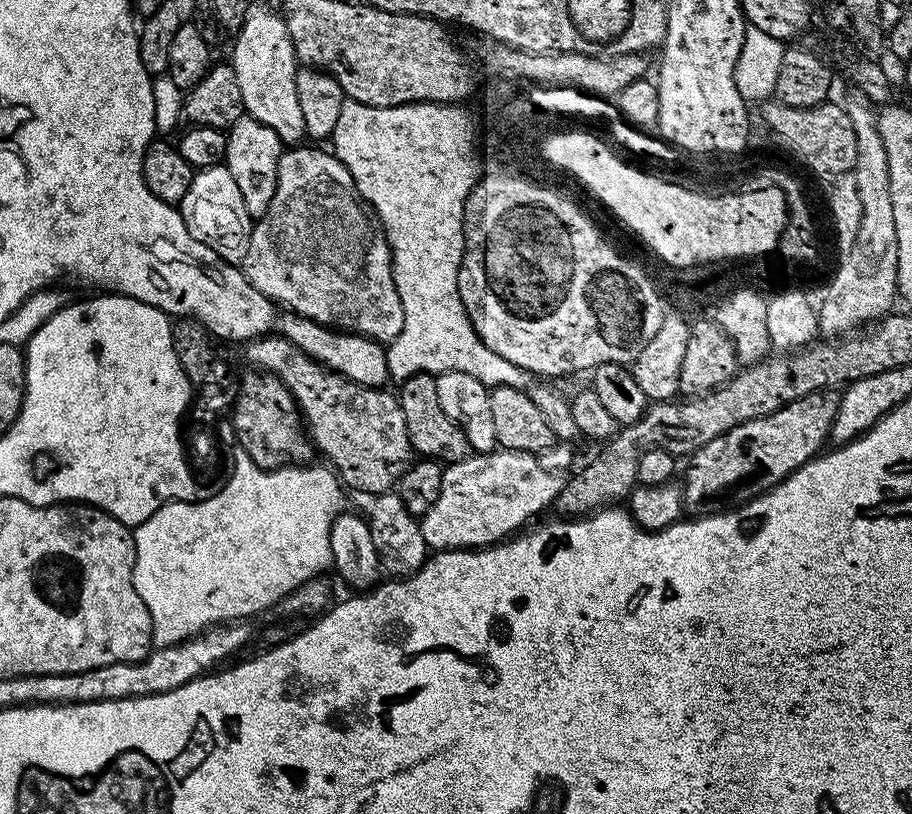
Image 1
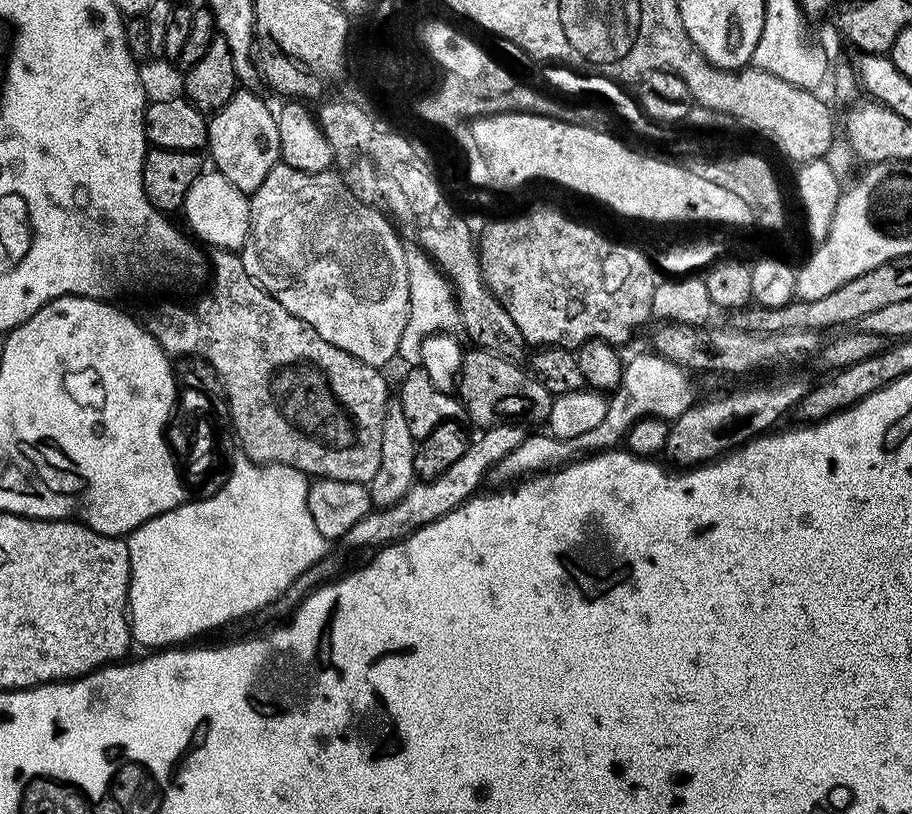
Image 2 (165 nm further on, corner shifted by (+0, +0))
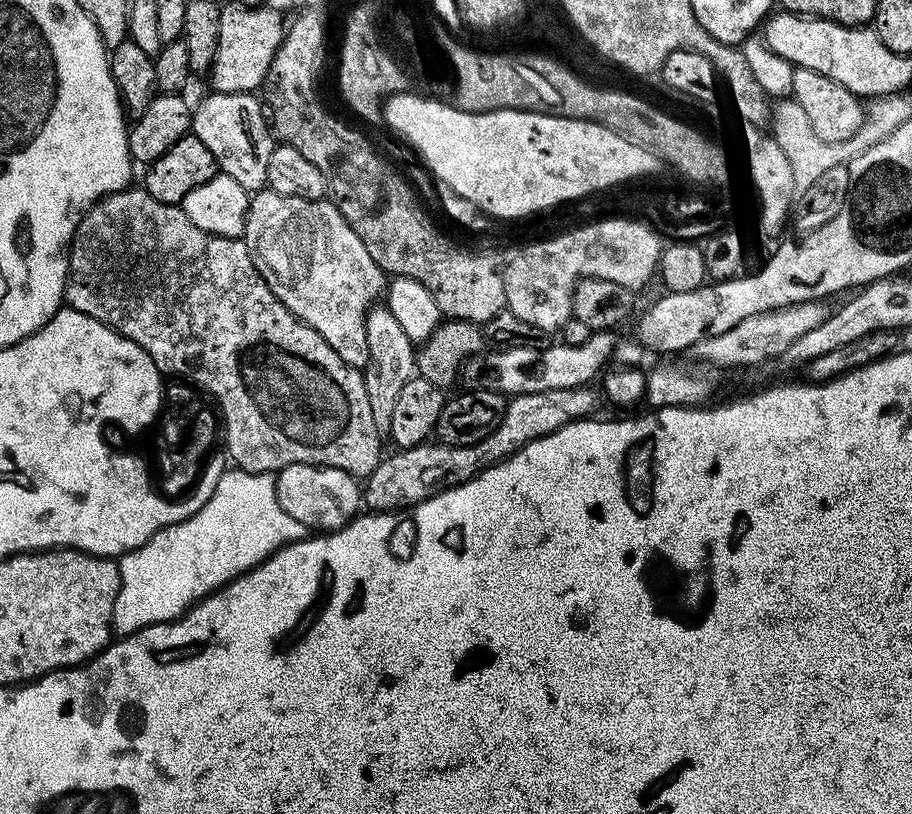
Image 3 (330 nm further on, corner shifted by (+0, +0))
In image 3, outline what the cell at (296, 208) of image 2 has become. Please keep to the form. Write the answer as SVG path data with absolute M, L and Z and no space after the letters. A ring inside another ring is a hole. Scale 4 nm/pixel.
M261 190L251 197L248 201L248 213L246 214L246 226L244 227L243 240L250 250L250 258L252 265L258 270L258 274L266 282L266 286L270 286L270 290L279 298L285 306L288 307L297 320L303 324L310 325L314 330L318 330L318 334L322 334L322 338L326 338L326 342L330 342L330 346L338 354L338 358L342 358L342 362L346 362L350 366L358 369L364 369L368 364L368 347L366 346L366 322L365 316L368 315L369 308L377 303L376 300L385 295L386 292L386 274L376 265L374 258L370 258L369 251L366 246L362 246L362 238L358 238L358 234L354 234L354 230L346 222L346 218L342 218L342 214L332 203L331 199L321 198L318 200L307 200L306 198L294 198L293 196L279 196L277 192L271 190Z

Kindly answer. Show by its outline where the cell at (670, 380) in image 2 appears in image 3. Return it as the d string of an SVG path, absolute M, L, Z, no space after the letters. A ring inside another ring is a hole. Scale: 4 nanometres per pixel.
M811 300L789 308L779 308L777 312L754 314L750 318L738 322L738 326L734 326L734 330L730 330L726 334L710 336L708 339L698 342L694 349L695 355L700 355L701 357L698 357L705 365L715 366L720 370L748 368L751 364L762 364L766 360L775 361L795 339L802 338L802 334L806 334L806 330L814 330L814 326L826 322L826 318L830 314L830 308L827 308L826 305L824 300Z

